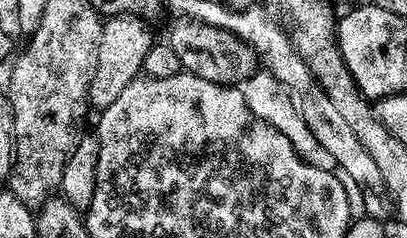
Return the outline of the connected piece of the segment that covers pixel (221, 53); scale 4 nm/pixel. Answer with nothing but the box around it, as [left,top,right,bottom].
[169,17,257,85]

